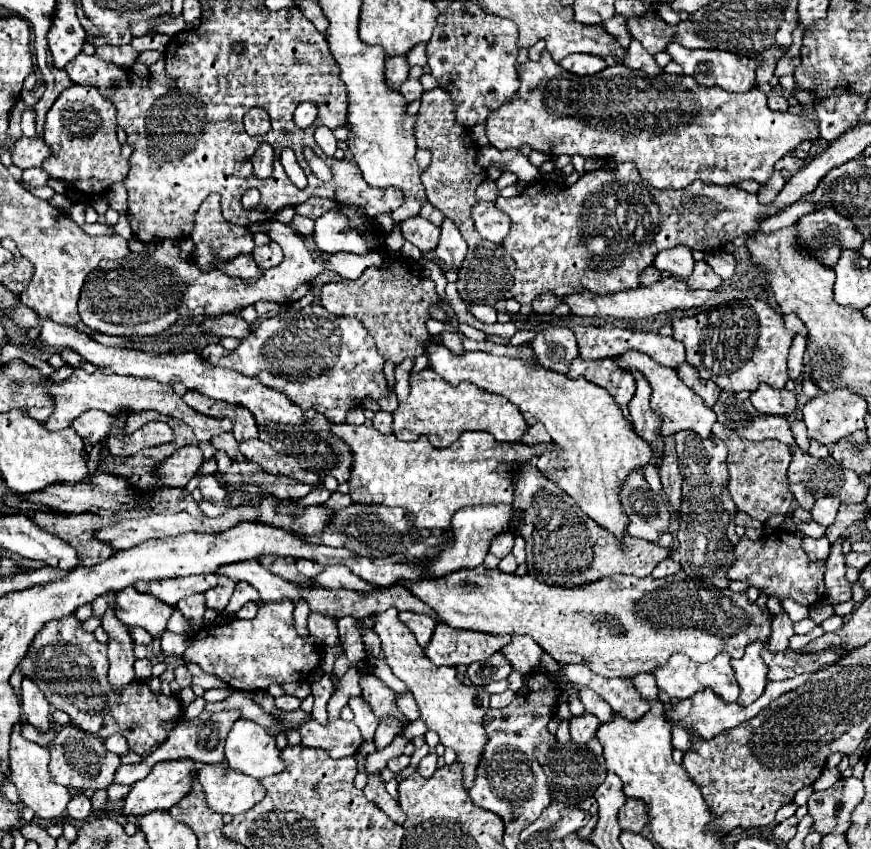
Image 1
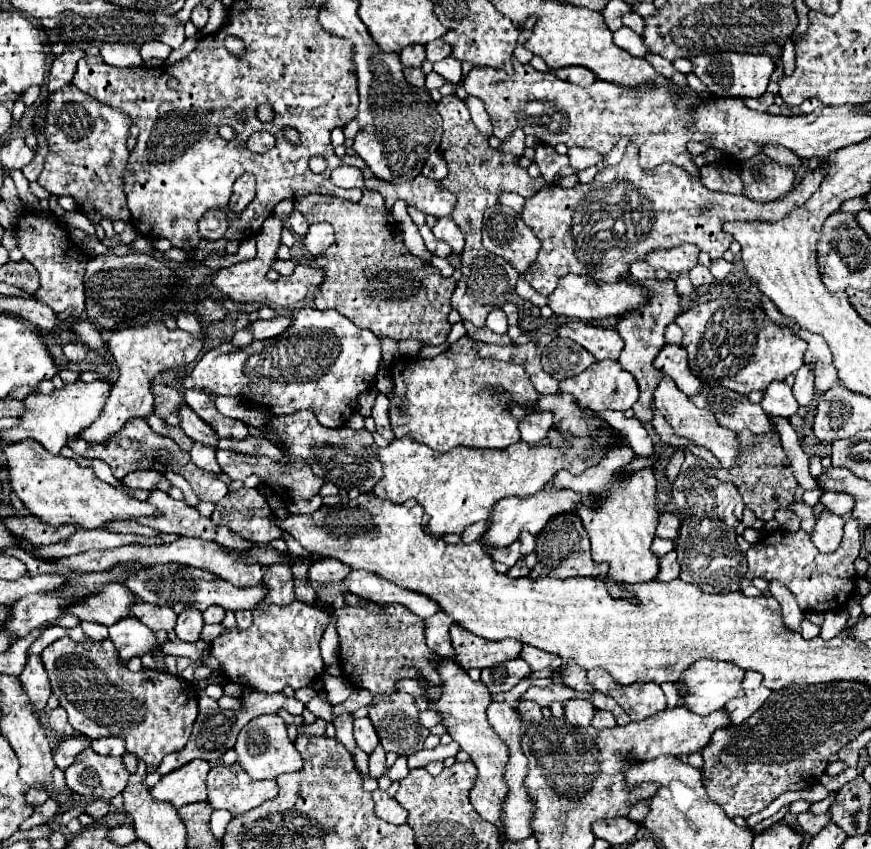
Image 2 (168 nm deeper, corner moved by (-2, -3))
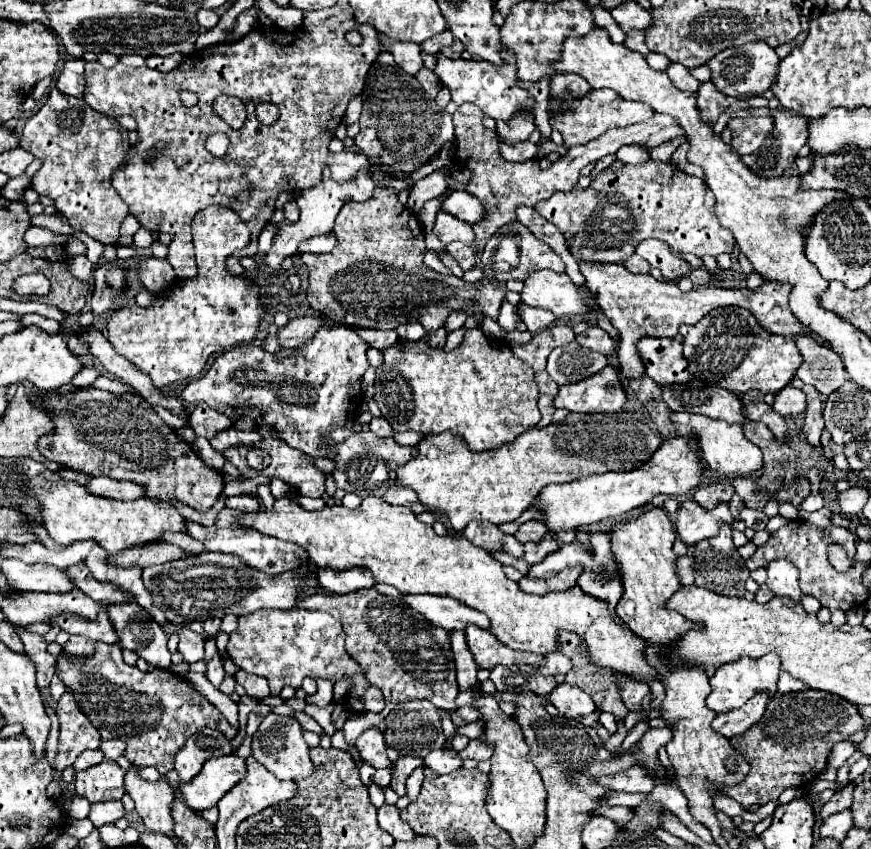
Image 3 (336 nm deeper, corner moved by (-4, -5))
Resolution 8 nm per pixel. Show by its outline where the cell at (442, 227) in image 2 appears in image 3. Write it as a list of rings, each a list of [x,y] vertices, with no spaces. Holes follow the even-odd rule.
[[[443,211],[437,213],[437,221],[433,227],[433,233],[443,241],[443,243],[451,243],[451,241],[461,241],[461,243],[473,243],[475,235],[469,223],[463,223],[461,219],[455,219]]]

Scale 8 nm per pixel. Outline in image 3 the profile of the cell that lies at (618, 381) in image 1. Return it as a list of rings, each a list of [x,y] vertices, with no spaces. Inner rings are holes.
[[[607,365],[589,379],[561,385],[555,397],[557,409],[575,413],[617,413],[625,409],[625,403],[627,391],[613,365]]]

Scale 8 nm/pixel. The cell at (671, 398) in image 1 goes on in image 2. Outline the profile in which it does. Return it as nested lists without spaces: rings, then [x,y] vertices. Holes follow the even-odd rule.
[[[663,377],[663,381],[661,381],[659,387],[655,389],[655,405],[657,405],[657,409],[665,415],[667,423],[673,427],[673,431],[675,431],[677,435],[681,435],[681,437],[685,437],[685,439],[689,439],[689,441],[693,441],[695,445],[707,447],[707,449],[719,459],[719,463],[721,463],[725,469],[733,467],[733,465],[737,463],[737,457],[741,457],[737,435],[735,435],[733,431],[721,427],[721,425],[717,423],[717,419],[713,417],[713,413],[709,413],[709,411],[705,411],[705,409],[697,409],[697,407],[689,401],[689,397],[687,397],[685,393],[681,393],[681,391],[673,385],[673,381],[671,381],[669,377]]]

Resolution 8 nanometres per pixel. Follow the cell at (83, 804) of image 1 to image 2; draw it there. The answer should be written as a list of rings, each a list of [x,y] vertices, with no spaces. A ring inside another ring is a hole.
[[[93,799],[93,801],[85,803],[85,813],[95,817],[95,819],[105,817],[109,813],[109,809],[111,809],[111,805],[107,801],[101,801],[101,799]]]

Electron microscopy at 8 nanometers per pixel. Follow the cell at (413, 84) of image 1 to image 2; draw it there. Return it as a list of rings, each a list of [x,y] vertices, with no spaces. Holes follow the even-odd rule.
[[[413,67],[413,69],[403,69],[405,73],[405,79],[415,85],[415,87],[423,87],[425,85],[425,73],[421,67]]]

